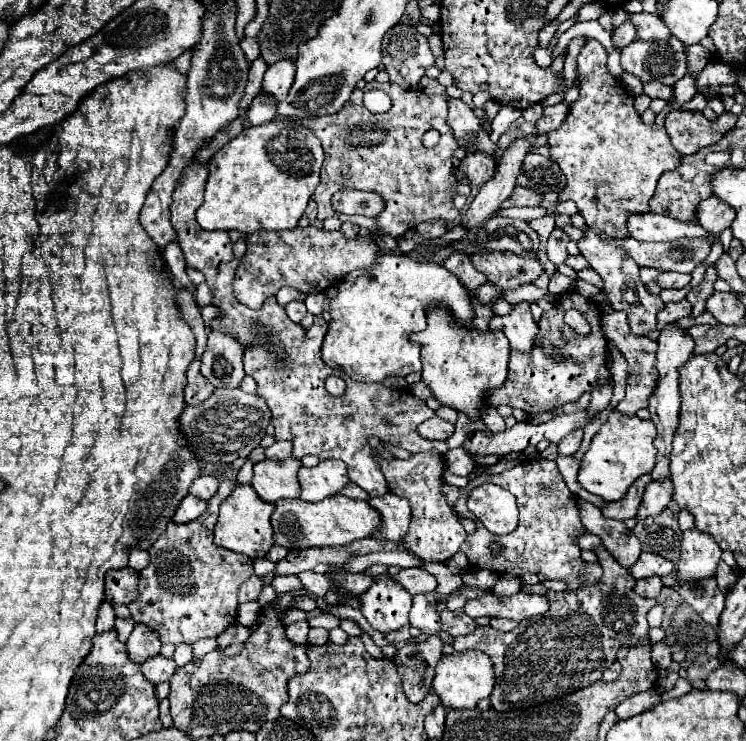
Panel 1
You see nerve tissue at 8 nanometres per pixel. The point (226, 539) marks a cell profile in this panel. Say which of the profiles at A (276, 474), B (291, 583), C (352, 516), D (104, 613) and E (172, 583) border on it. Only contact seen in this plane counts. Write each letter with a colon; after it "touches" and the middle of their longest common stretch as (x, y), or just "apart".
A: touches (259, 496)
B: apart
C: touches (271, 524)
D: apart
E: touches (214, 527)

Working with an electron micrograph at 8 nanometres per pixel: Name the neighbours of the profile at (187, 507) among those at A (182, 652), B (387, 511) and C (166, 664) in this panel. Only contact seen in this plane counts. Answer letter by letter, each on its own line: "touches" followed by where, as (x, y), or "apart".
A: apart
B: apart
C: apart

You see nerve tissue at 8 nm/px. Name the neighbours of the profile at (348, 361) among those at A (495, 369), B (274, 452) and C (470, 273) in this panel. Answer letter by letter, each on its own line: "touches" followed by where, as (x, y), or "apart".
A: touches (426, 324)
B: apart
C: touches (456, 277)

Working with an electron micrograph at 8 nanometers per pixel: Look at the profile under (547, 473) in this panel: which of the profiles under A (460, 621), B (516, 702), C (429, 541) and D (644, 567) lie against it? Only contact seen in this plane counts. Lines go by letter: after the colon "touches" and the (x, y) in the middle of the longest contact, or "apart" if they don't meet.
A: apart
B: touches (591, 584)
C: touches (461, 542)
D: apart

